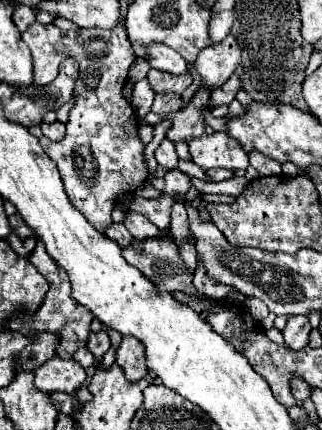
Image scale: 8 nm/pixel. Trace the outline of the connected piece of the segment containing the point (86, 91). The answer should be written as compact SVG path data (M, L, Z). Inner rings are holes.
M35 21L21 37L33 55L34 85L51 83L59 74L59 63L65 57L73 57L79 63L79 91L73 93L77 103L75 109L71 109L65 139L54 142L42 136L39 141L45 153L55 161L75 209L79 209L99 233L105 233L105 229L113 225L111 211L117 197L137 191L149 175L133 107L121 95L129 67L135 61L131 43L121 25L115 29L61 31L53 23L43 25Z

